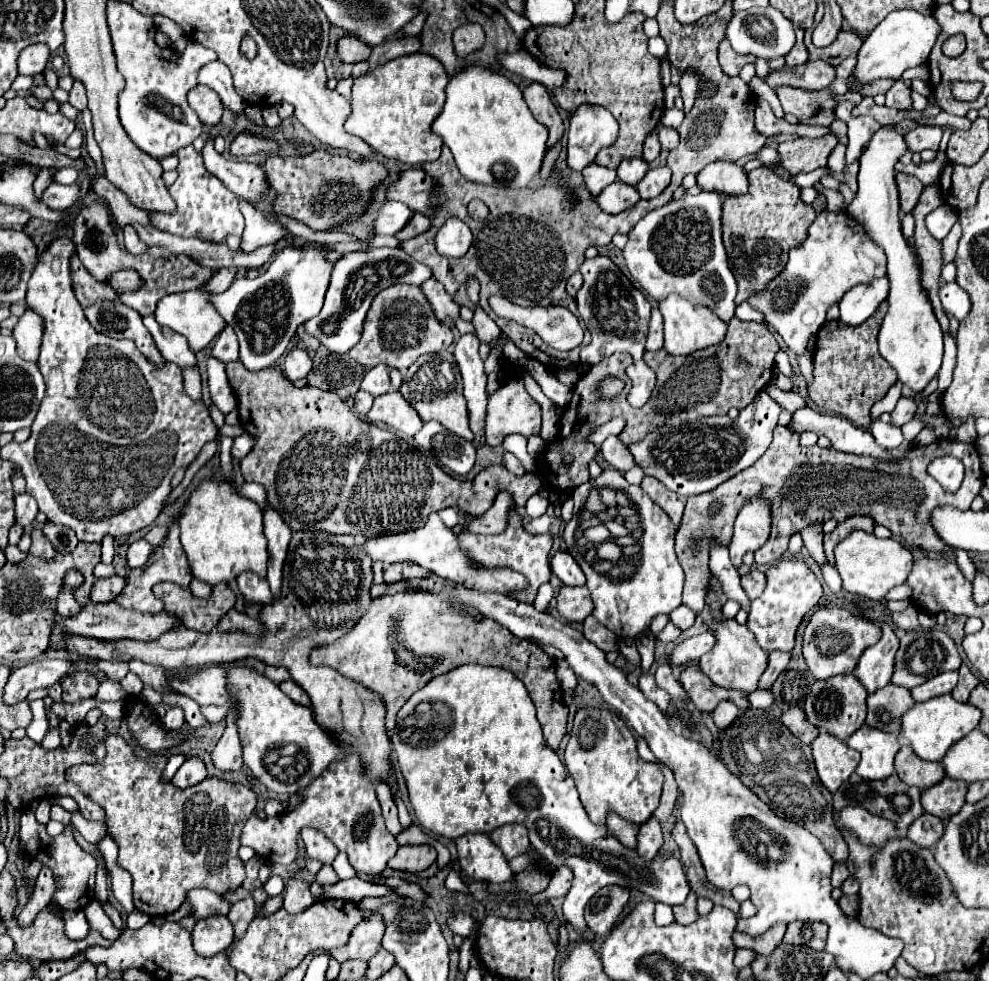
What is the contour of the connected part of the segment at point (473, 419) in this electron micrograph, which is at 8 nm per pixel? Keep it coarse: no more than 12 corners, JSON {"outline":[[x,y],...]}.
{"outline":[[462,335],[454,359],[464,379],[470,427],[478,447],[486,415],[486,373],[480,341]]}

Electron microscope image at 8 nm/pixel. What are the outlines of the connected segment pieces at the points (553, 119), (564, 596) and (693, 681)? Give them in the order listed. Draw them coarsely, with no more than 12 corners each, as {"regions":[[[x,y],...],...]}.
{"regions":[[[524,89],[524,99],[544,127],[548,149],[562,139],[564,125],[548,89]],[[560,587],[558,613],[582,623],[594,609],[588,587]],[[698,665],[682,671],[682,687],[694,707],[712,713],[720,701],[740,711],[748,693],[716,687]]]}

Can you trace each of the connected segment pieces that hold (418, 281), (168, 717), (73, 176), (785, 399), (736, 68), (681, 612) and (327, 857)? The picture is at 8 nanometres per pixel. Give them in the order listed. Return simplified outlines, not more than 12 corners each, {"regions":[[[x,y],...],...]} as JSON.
{"regions":[[[402,249],[348,253],[306,331],[348,353],[378,291],[434,273]],[[170,707],[164,727],[178,731],[182,727],[182,707]],[[76,167],[56,169],[54,181],[70,185],[78,179]],[[774,383],[766,391],[786,411],[806,407],[796,391],[780,391]],[[730,43],[720,45],[718,57],[728,77],[740,75],[746,63],[756,63],[752,55],[738,55]],[[680,605],[670,613],[680,631],[694,625],[696,615],[688,613],[686,605]],[[300,831],[306,853],[330,865],[338,853],[322,831]]]}

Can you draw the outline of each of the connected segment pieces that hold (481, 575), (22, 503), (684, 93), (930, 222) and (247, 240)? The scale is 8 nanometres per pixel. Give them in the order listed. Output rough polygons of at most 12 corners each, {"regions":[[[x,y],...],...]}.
{"regions":[[[438,515],[416,531],[360,549],[386,565],[412,561],[480,593],[528,587],[508,567],[488,569]],[[24,491],[14,495],[16,523],[32,525],[36,499]],[[686,71],[680,79],[683,111],[688,113],[695,102],[700,77]],[[948,205],[936,207],[926,217],[932,237],[942,241],[956,223]],[[240,199],[246,219],[240,249],[250,253],[290,233],[268,221],[254,203]]]}

